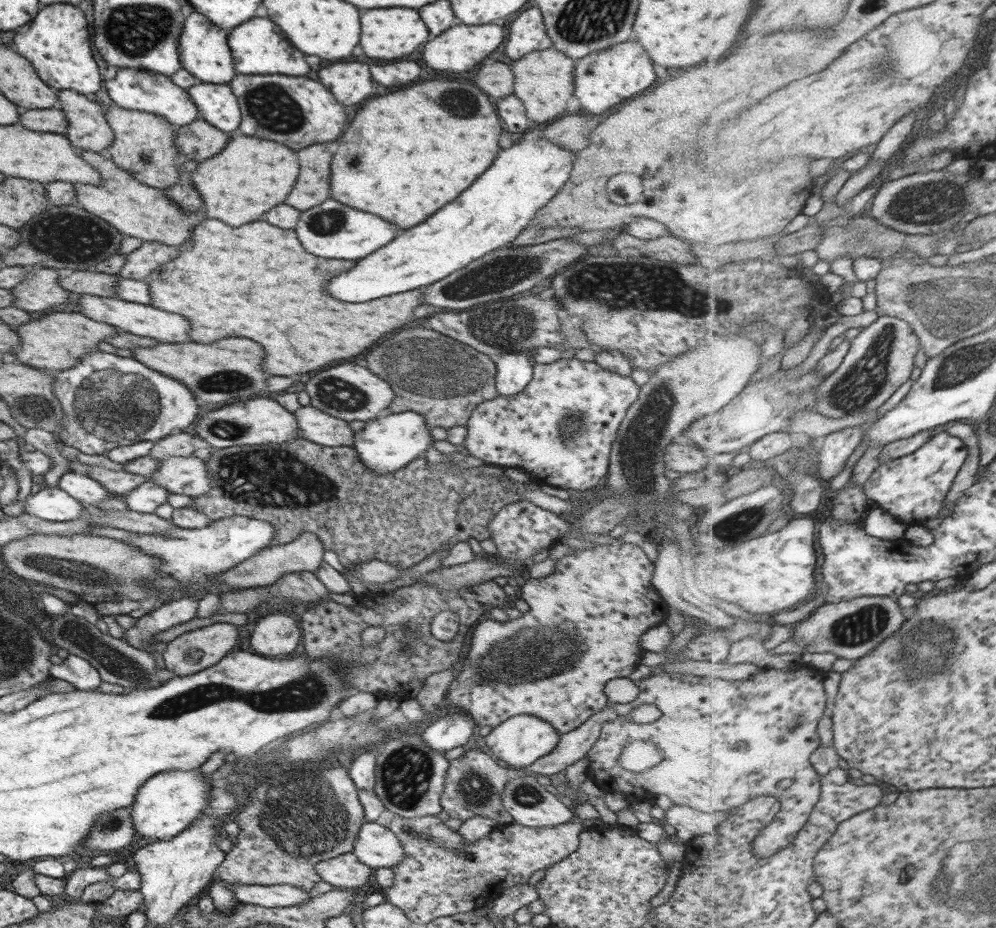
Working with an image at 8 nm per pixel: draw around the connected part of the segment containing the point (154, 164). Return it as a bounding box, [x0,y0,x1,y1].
[104,104,179,189]

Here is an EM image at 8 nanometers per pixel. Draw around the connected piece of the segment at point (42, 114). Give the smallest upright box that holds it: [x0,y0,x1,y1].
[18,109,67,134]

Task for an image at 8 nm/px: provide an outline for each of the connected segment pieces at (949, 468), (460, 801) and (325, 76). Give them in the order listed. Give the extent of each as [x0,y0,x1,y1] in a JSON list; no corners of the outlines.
[[863,431,969,526],[439,746,510,822],[317,62,379,106]]

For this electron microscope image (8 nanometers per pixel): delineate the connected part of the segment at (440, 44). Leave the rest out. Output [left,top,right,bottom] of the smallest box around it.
[423,24,503,74]

